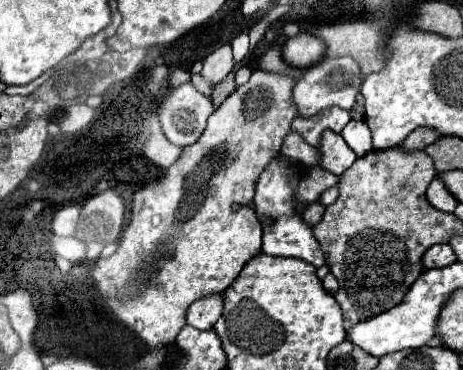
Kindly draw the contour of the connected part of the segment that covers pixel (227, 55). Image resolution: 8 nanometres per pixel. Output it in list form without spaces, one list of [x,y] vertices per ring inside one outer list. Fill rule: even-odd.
[[[220,46],[218,50],[214,50],[212,54],[208,54],[202,62],[202,78],[206,78],[210,84],[218,84],[222,82],[230,72],[234,70],[234,62],[232,62],[232,48]]]

